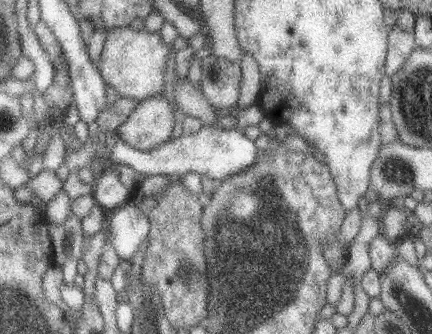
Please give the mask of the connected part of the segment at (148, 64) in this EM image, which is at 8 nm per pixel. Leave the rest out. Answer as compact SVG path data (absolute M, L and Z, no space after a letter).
M129 26L111 28L105 32L99 60L96 63L105 85L110 87L117 97L137 102L145 98L162 94L165 61L171 49L165 45L158 32L149 33L145 28L131 30Z

